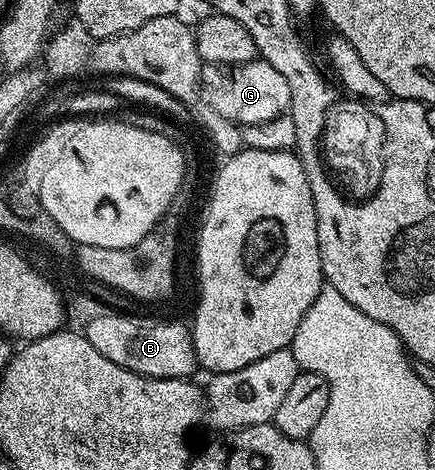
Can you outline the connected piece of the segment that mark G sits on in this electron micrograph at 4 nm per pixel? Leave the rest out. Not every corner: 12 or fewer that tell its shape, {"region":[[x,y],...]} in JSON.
{"region":[[212,65],[211,110],[237,125],[268,123],[292,105],[274,65]]}

